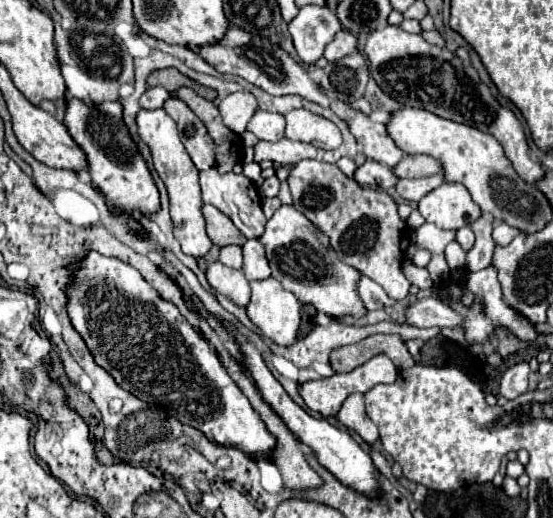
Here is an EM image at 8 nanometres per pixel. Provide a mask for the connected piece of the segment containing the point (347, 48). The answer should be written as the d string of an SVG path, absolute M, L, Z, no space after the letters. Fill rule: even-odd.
M338 31L336 37L334 37L334 41L326 47L324 57L326 57L328 61L338 61L338 59L354 53L354 51L356 51L356 45L358 45L358 39L356 39L352 33L348 33L348 31Z

